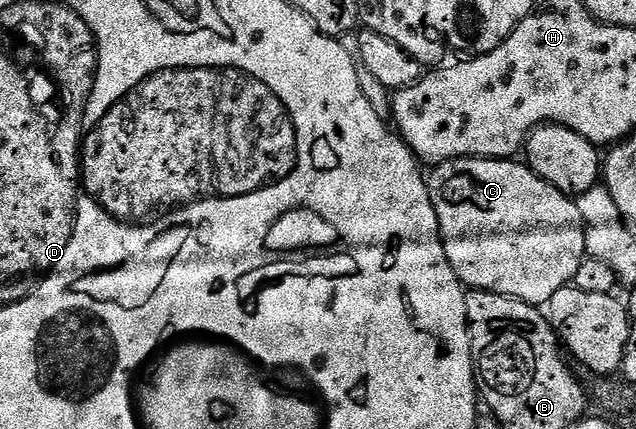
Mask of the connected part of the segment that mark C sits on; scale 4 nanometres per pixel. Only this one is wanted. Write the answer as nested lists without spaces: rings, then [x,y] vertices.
[[[513,158],[448,160],[428,173],[427,183],[435,214],[439,218],[447,262],[451,262],[466,289],[494,292],[534,306],[545,306],[555,290],[563,290],[573,284],[579,266],[587,259],[585,223],[574,197],[565,196],[551,186],[551,182],[539,178],[539,174],[531,171],[528,164],[517,162]]]

